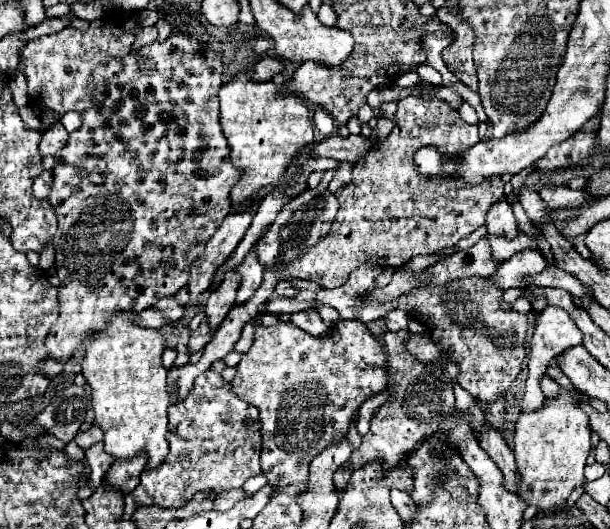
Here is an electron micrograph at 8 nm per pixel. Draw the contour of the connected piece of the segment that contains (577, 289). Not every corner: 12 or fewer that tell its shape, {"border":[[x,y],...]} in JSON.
{"border":[[555,266],[531,276],[529,284],[563,288],[575,298],[589,296],[575,276]]}

